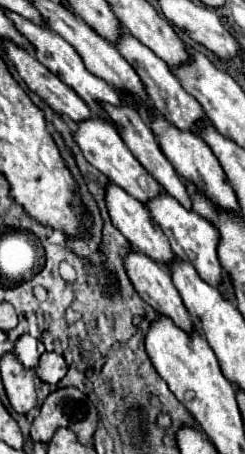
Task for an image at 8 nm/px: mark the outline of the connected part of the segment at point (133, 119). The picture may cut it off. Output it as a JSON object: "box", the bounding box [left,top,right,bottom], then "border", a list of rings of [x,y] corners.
{"box":[103,105,193,209],"border":[[[103,105],[103,107],[105,107],[105,111],[109,113],[109,117],[111,117],[117,125],[121,125],[119,133],[121,133],[123,141],[127,143],[127,147],[131,149],[131,153],[139,159],[139,163],[141,163],[141,165],[163,185],[163,189],[165,189],[171,197],[175,197],[185,209],[193,209],[193,207],[191,207],[193,203],[191,203],[191,199],[189,199],[189,193],[185,191],[183,179],[177,175],[177,171],[175,171],[175,167],[169,163],[169,159],[165,159],[165,155],[163,155],[163,151],[161,151],[161,147],[159,147],[159,143],[157,143],[153,131],[151,131],[151,127],[149,127],[147,121],[141,117],[141,113],[139,113],[135,107],[129,107],[129,105],[121,105],[121,107]]]}

